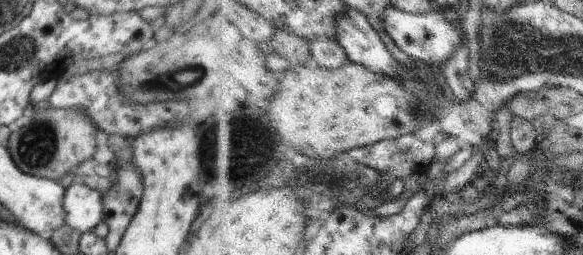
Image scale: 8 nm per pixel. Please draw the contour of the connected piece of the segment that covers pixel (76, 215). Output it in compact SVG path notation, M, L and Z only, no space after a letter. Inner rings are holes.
M73 182L62 198L64 222L81 234L94 230L104 216L102 194L83 182Z

